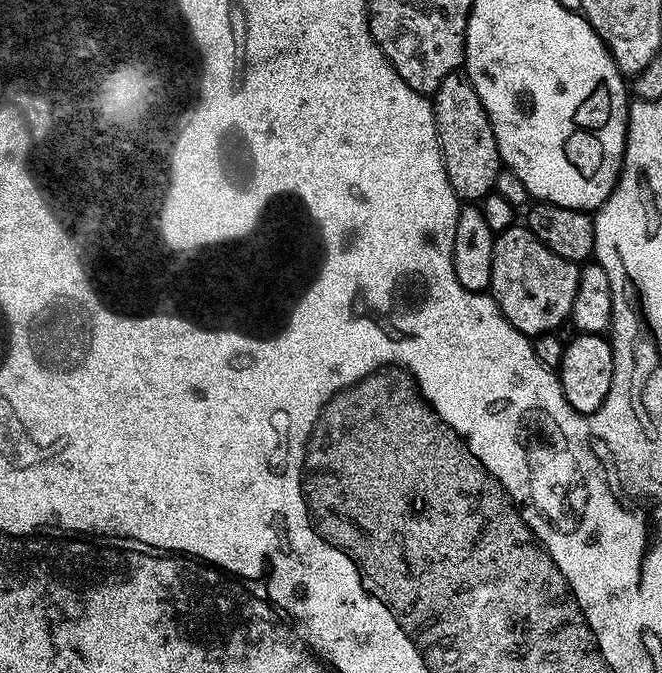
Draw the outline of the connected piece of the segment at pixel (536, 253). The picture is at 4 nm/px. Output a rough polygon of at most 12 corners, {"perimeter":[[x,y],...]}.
{"perimeter":[[527,226],[494,242],[490,295],[523,336],[572,314],[579,263]]}

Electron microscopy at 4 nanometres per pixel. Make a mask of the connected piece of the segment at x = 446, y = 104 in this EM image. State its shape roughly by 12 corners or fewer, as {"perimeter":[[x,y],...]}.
{"perimeter":[[467,75],[434,93],[440,156],[456,199],[483,201],[502,161]]}

